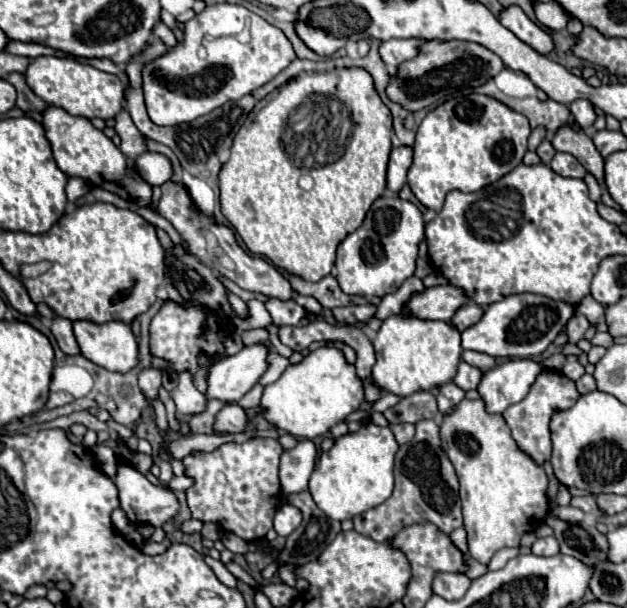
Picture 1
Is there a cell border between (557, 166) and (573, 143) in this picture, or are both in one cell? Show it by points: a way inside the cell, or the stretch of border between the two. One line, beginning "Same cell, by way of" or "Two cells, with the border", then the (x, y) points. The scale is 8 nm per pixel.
Two cells, with the border (556, 152), (566, 152), (572, 154), (583, 165), (583, 168), (585, 168), (585, 170), (588, 173)

